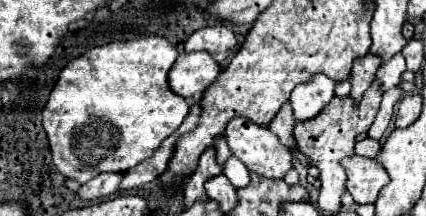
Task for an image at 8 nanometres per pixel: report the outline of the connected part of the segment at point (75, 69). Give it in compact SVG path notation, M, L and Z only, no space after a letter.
M140 36L128 42L112 42L90 48L72 60L62 72L42 110L42 126L48 134L52 162L58 172L78 184L86 184L102 172L126 172L150 158L164 138L176 132L188 114L188 102L170 92L166 74L178 58L178 50L160 36Z

